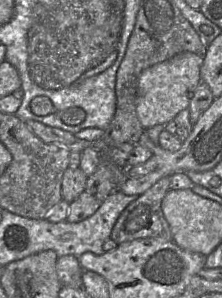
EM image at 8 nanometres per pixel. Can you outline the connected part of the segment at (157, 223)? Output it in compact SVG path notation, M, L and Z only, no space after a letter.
M170 176L157 181L119 216L111 232L111 239L118 245L145 238L173 241L167 220L162 211L162 201L170 190Z

